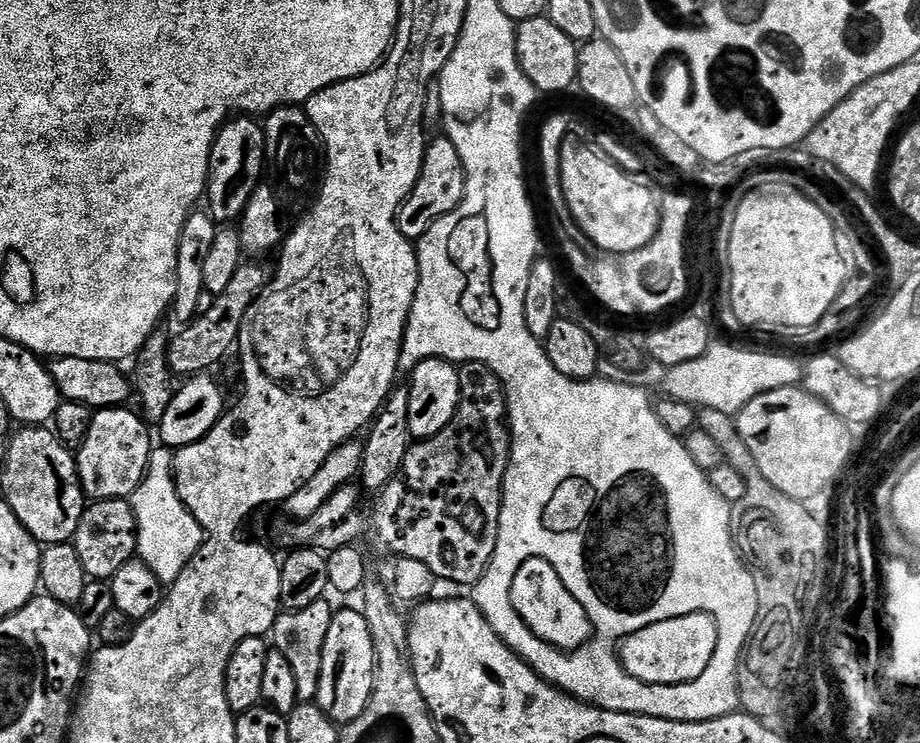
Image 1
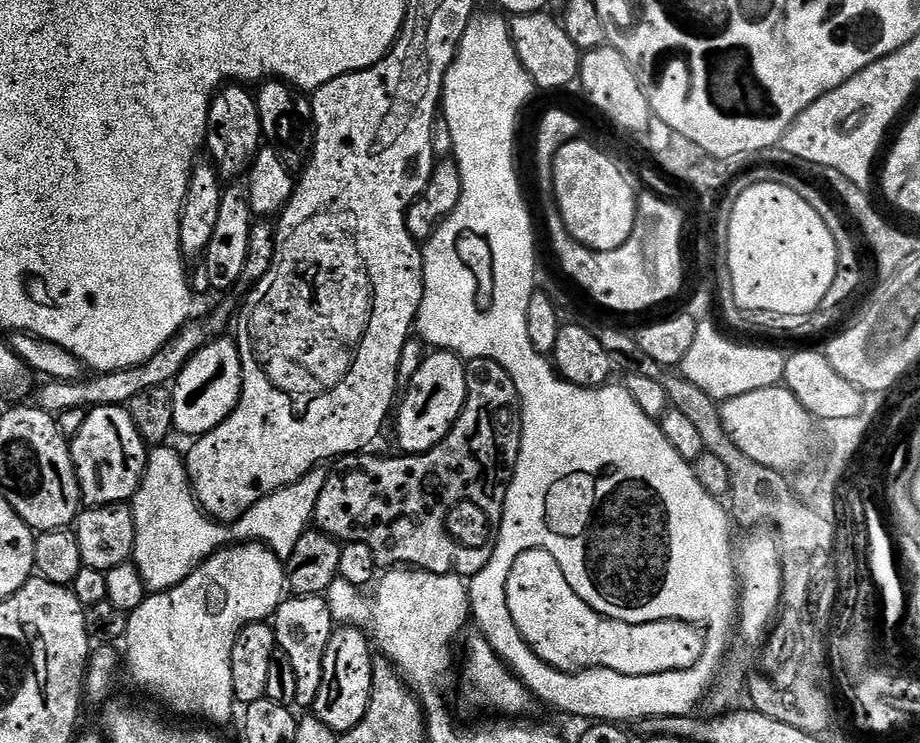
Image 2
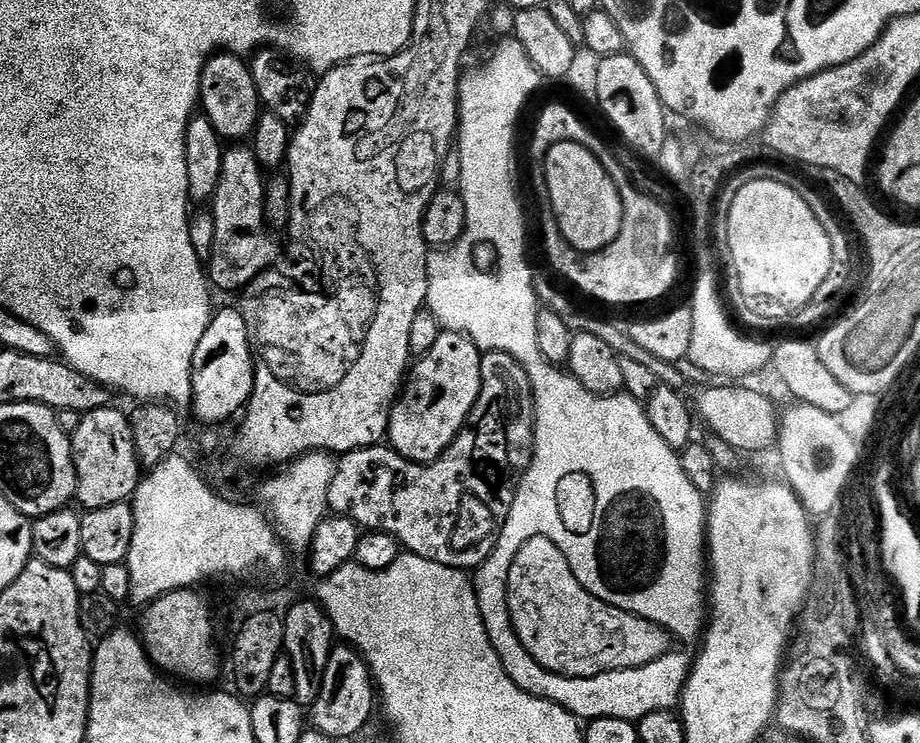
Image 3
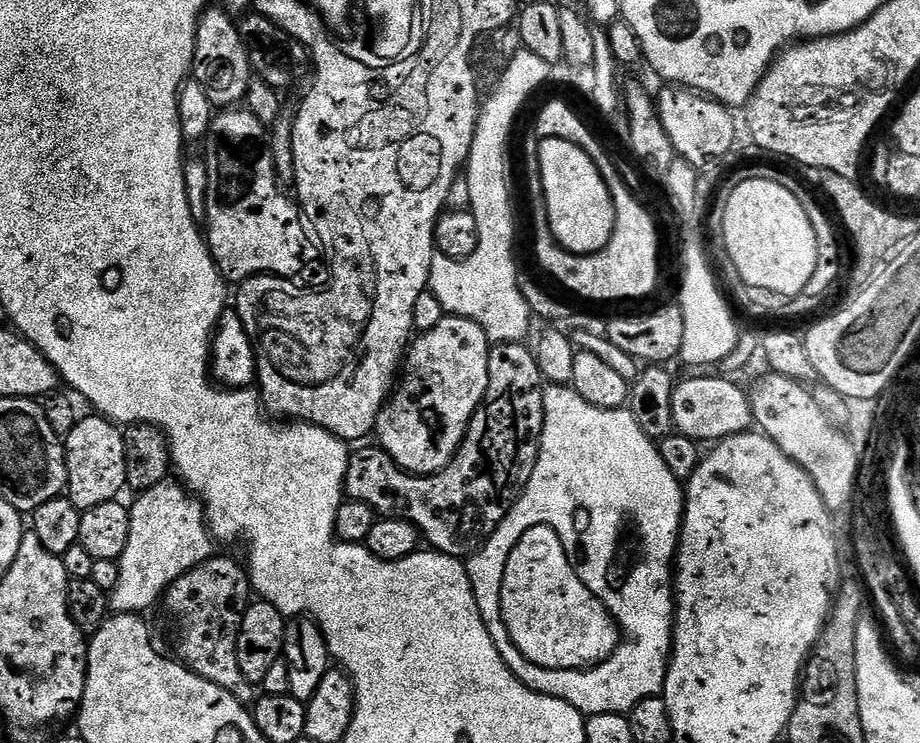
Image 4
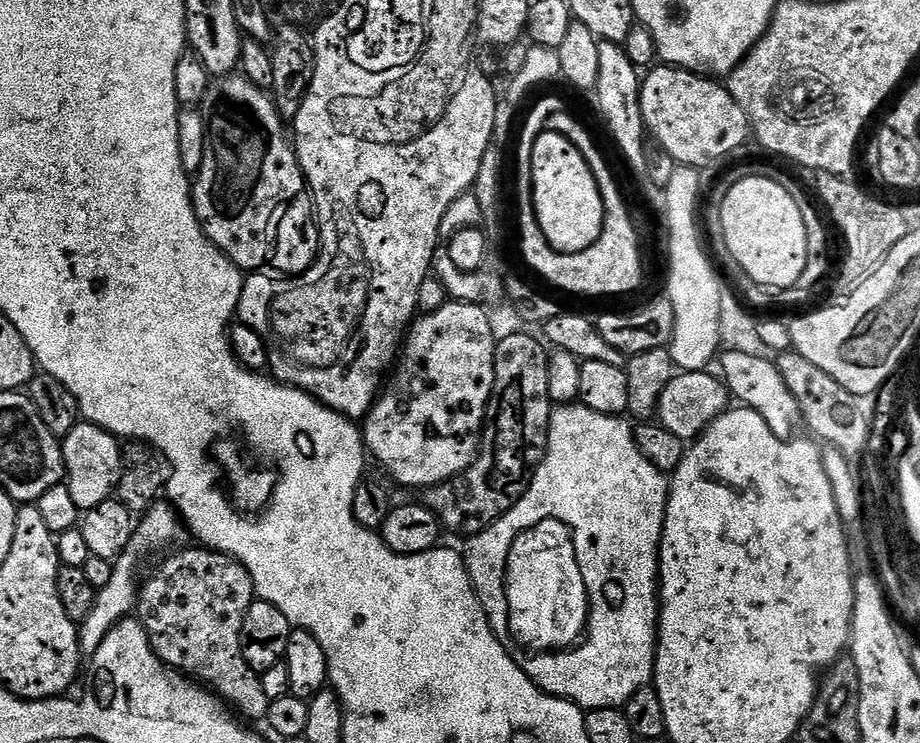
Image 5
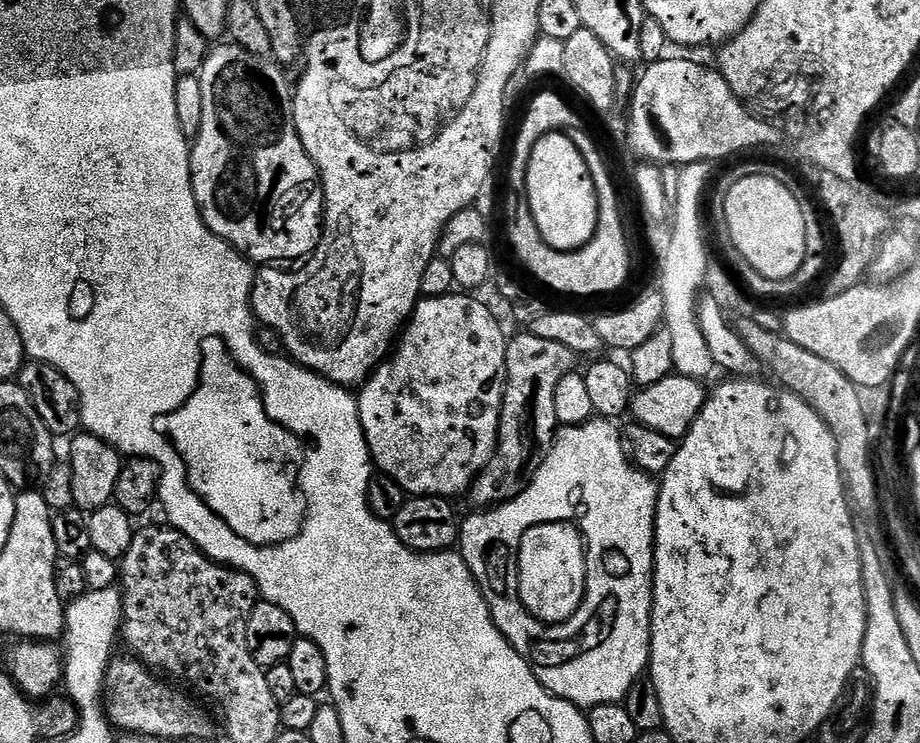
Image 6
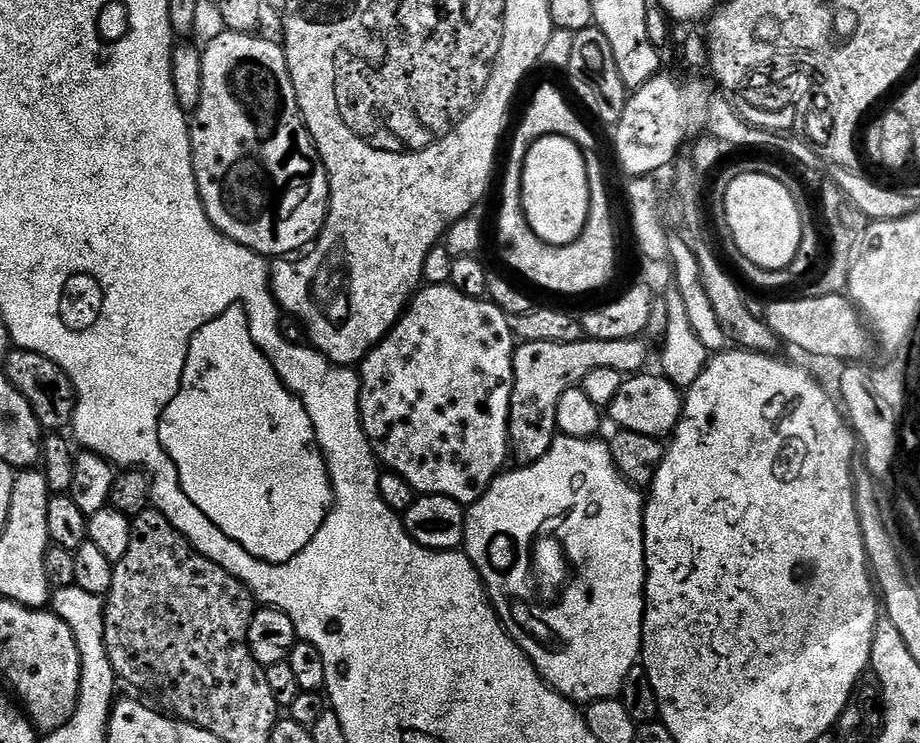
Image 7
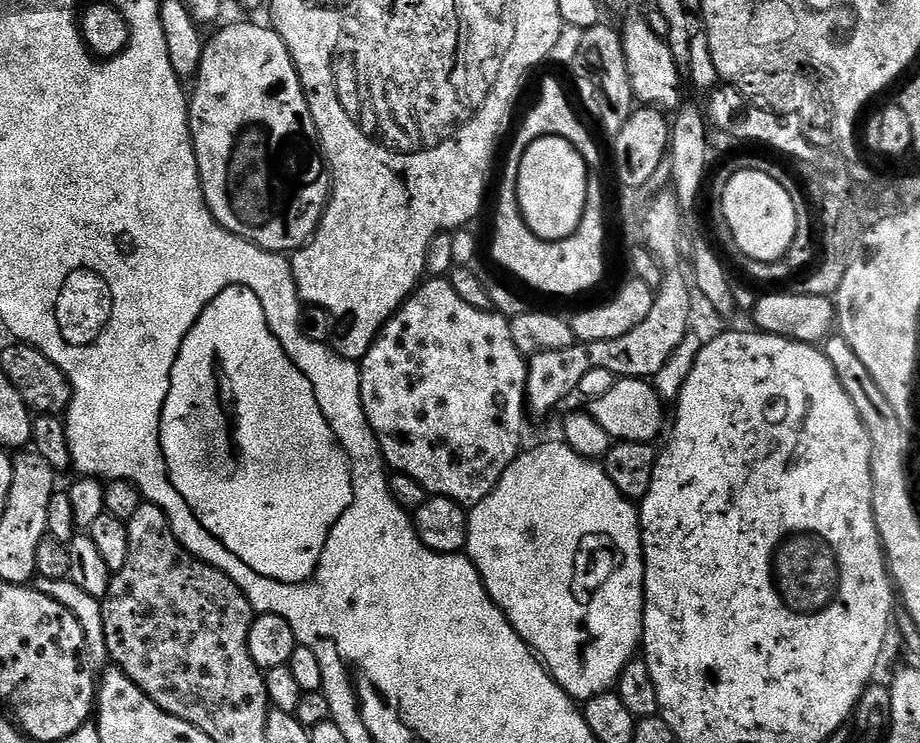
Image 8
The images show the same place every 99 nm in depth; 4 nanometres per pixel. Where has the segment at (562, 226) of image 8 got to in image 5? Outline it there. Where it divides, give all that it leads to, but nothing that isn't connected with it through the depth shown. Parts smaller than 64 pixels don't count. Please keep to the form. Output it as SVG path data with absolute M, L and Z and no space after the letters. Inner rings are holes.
M549 132L540 133L534 142L532 151L532 204L536 207L536 220L540 224L542 234L550 242L552 248L559 252L585 252L598 242L604 229L604 203L598 190L598 182L592 173L592 166L586 162L584 154L562 134Z

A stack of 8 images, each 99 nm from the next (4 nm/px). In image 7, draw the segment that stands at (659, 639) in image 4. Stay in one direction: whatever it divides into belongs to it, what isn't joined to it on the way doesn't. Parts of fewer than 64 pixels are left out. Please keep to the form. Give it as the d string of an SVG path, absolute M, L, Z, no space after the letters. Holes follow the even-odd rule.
M557 435L556 441L538 458L538 462L513 467L513 472L509 470L501 471L500 475L492 481L492 484L467 509L464 521L466 530L464 531L463 551L470 558L472 565L478 570L481 580L484 582L484 588L488 592L488 598L492 602L492 608L496 616L500 619L504 629L512 636L513 642L524 651L528 660L540 672L541 678L549 688L565 696L566 699L575 702L580 706L587 706L594 700L611 700L619 697L622 690L622 682L626 682L626 674L641 659L642 649L644 647L644 501L641 489L635 488L629 484L620 471L616 469L616 463L612 457L611 447L607 443L603 444L603 439L593 438L582 440L580 438L570 438L569 436ZM564 516L564 521L560 524L559 539L563 543L564 552L567 555L571 567L574 569L574 575L568 580L563 589L564 601L561 604L552 604L549 608L543 608L536 601L536 596L532 593L534 588L534 569L533 569L533 545L538 537L543 533L544 527L551 520L560 520Z

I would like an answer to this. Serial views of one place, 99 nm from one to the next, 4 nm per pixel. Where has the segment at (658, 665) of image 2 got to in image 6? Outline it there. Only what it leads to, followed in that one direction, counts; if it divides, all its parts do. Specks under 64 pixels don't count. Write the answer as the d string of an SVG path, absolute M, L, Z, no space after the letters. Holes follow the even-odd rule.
M548 521L528 528L519 544L519 594L525 611L546 624L564 624L581 605L585 594L586 562L583 536L571 521Z

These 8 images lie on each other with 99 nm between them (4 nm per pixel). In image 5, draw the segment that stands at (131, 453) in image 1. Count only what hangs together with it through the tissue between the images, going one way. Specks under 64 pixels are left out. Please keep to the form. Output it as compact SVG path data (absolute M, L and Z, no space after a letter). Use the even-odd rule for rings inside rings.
M81 422L74 426L74 430L70 430L68 436L63 437L62 447L64 450L66 483L70 495L74 497L74 506L78 506L81 513L89 512L94 506L102 506L102 502L111 500L117 495L122 478L122 462L124 461L122 444L117 437L104 428L99 428L97 424Z

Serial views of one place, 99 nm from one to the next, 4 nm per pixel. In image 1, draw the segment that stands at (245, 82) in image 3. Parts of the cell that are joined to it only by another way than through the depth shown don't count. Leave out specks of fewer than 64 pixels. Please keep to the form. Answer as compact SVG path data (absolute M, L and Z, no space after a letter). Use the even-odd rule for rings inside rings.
M237 114L224 121L216 131L208 163L207 211L217 225L239 221L256 188L261 187L260 175L266 172L266 138L259 119Z

